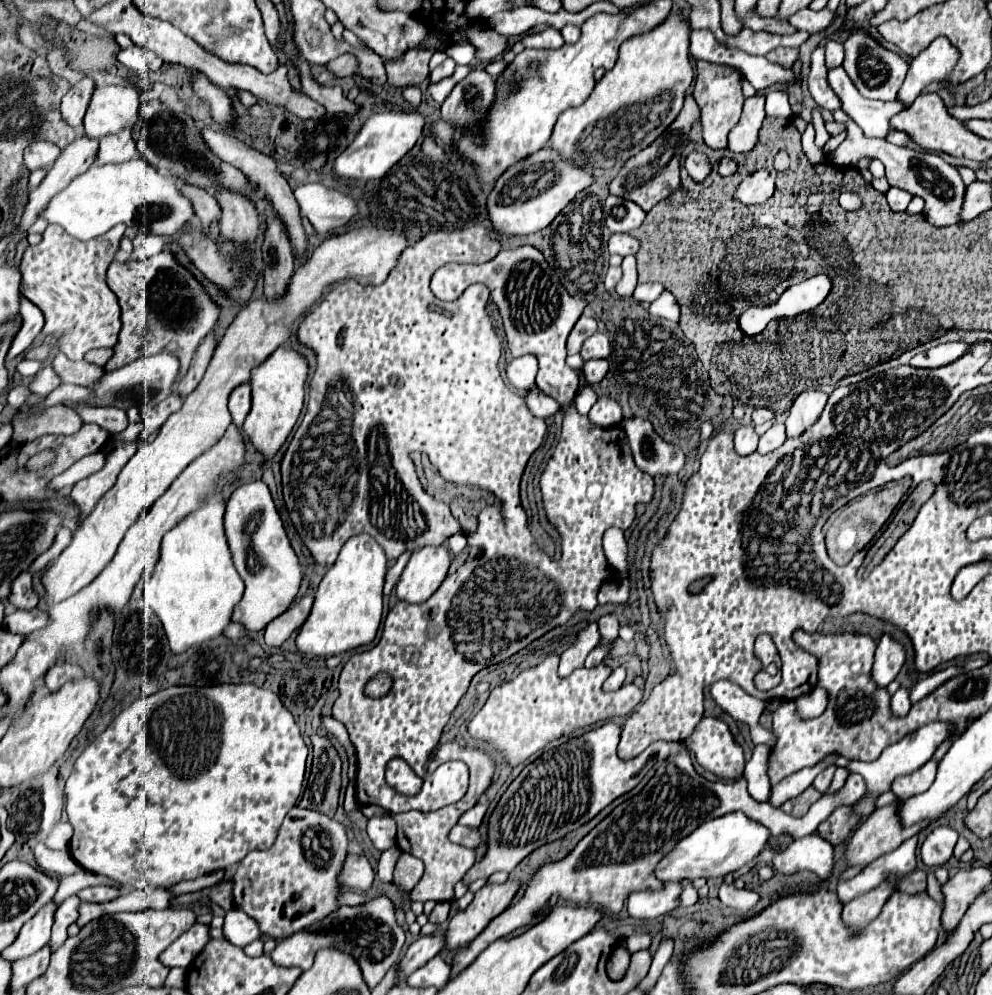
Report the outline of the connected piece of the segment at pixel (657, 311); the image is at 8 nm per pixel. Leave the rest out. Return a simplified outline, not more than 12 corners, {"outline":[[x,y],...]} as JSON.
{"outline":[[663,291],[649,313],[679,323],[679,303],[673,293]]}

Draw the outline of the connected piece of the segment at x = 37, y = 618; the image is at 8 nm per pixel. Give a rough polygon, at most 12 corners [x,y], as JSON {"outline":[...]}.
{"outline":[[41,609],[15,611],[3,627],[29,635],[47,625],[49,615]]}

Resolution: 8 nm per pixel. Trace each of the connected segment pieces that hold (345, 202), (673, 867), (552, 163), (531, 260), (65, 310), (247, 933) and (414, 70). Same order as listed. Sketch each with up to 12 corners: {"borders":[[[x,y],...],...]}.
{"borders":[[[321,183],[293,195],[319,235],[357,217],[349,193]],[[743,813],[705,821],[655,867],[659,881],[725,877],[771,833]],[[543,147],[511,165],[487,199],[501,235],[545,229],[589,169]],[[531,245],[483,265],[447,263],[431,291],[455,301],[489,285],[511,355],[539,359],[561,407],[579,373],[565,341],[587,301]],[[49,225],[25,249],[21,295],[75,361],[115,347],[105,273],[125,225],[79,241]],[[243,911],[225,915],[223,935],[237,947],[259,939],[259,927]],[[419,45],[385,63],[395,87],[421,85],[435,49]]]}

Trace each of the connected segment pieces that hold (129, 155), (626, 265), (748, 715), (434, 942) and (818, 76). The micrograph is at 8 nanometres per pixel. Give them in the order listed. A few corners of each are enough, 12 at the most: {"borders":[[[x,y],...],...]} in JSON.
{"borders":[[[129,129],[99,141],[99,165],[137,155]],[[627,255],[621,263],[623,277],[615,285],[619,297],[631,297],[637,285],[635,257]],[[727,679],[709,691],[715,703],[735,721],[751,727],[755,745],[771,737],[759,727],[763,701],[743,693]],[[445,935],[419,937],[405,953],[399,975],[425,965],[445,947]],[[825,47],[811,53],[809,75],[801,81],[821,109],[835,111],[839,101],[827,83]]]}

